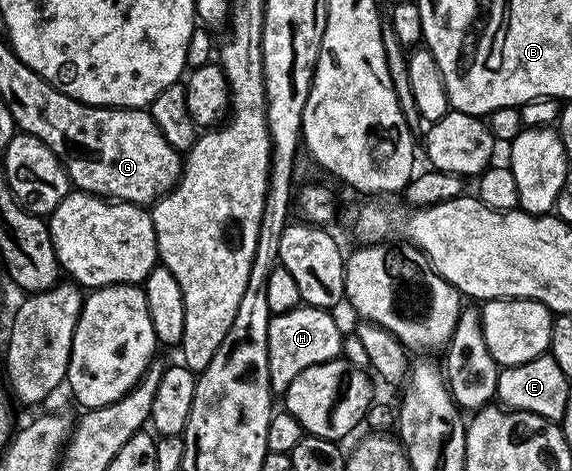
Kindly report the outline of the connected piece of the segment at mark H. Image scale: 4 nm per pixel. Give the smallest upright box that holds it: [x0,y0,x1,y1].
[268,306,345,394]

